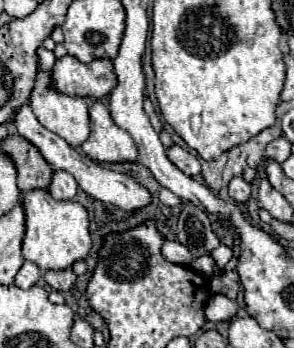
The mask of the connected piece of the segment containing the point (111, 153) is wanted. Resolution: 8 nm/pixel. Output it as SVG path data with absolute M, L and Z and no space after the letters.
M105 101L91 103L89 125L91 125L91 135L81 145L81 149L93 161L99 161L99 163L137 161L137 147L131 135L113 123Z

